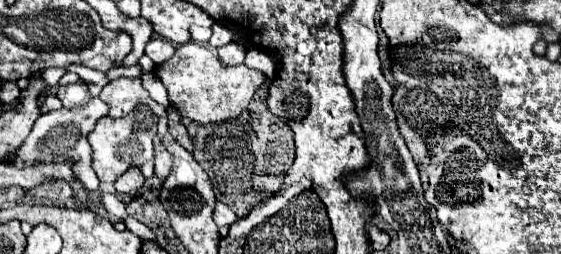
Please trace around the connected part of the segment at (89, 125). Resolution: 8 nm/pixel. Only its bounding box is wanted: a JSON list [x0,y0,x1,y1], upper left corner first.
[32,98,110,192]

